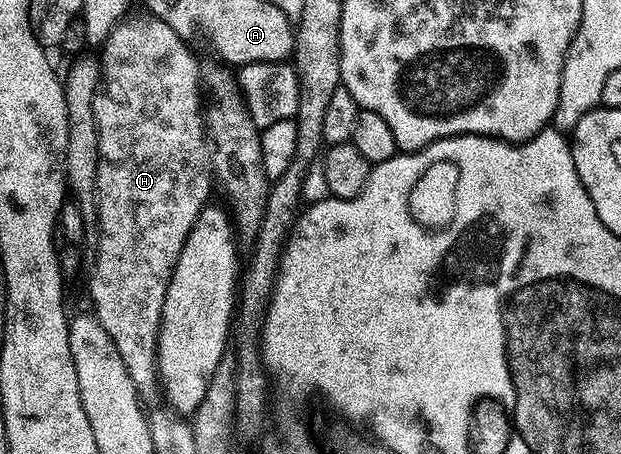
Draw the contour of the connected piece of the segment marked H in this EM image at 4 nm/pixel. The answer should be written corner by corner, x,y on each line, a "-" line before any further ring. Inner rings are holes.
154,18
147,20
124,19
109,34
109,38
101,45
101,87
93,102
93,114
97,122
99,135
99,165
97,166
97,182
99,183
99,249
95,252
95,269
91,272
91,304
93,315
105,326
105,334
113,338
129,376
133,378
136,392
144,400
151,400
157,388
157,365
159,362
159,323
161,310
165,306
165,290
169,290
169,282
173,270
177,266
177,258
189,238
189,230
193,222
197,222
199,211
208,207
207,195
213,192
213,173
211,170
211,154
205,135
205,112
201,107
201,64
195,61
193,53
187,49
188,41
178,36
165,22

